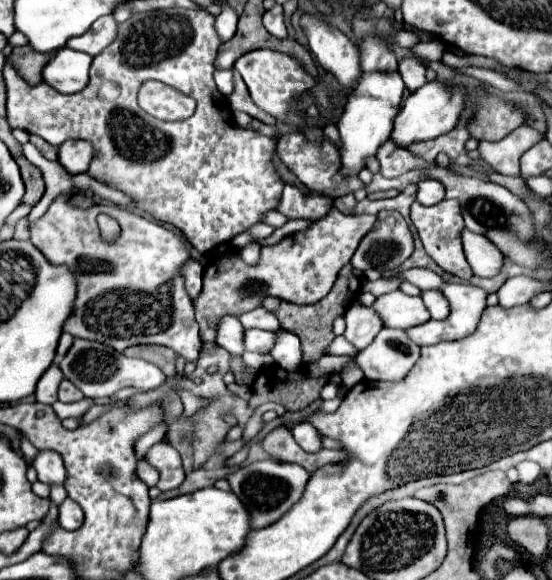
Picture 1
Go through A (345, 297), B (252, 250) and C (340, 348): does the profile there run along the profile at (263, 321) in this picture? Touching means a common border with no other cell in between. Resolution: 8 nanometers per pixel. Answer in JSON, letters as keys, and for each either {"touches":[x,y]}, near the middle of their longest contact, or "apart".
{"A":{"touches":[273,314]},"B":"apart","C":"apart"}

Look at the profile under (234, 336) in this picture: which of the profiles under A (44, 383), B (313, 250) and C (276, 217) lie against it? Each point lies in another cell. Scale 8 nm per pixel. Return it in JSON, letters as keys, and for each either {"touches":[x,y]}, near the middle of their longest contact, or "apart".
{"A":"apart","B":{"touches":[219,322]},"C":"apart"}

